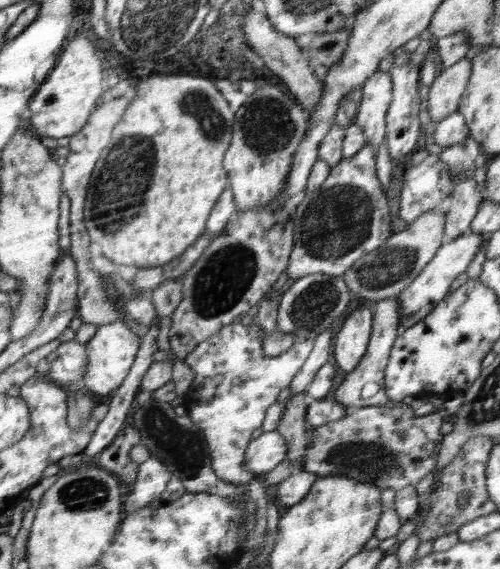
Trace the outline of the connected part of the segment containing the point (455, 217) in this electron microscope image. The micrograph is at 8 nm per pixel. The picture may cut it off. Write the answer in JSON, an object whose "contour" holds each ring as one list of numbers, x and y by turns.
{"contour":[[475,179,463,180,457,184,450,195,451,205,448,212,444,214,446,222,443,245,470,232,470,225,479,210,483,192,484,187,479,187]]}

